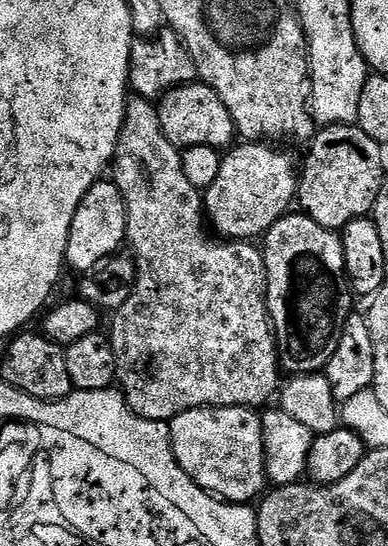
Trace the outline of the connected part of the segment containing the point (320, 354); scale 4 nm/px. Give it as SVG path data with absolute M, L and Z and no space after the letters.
M294 215L280 217L264 233L264 299L278 346L281 371L291 372L289 375L294 378L305 378L321 373L332 354L336 354L344 320L334 309L342 296L330 285L330 280L343 275L346 259L342 237L337 231L322 228L308 215Z

